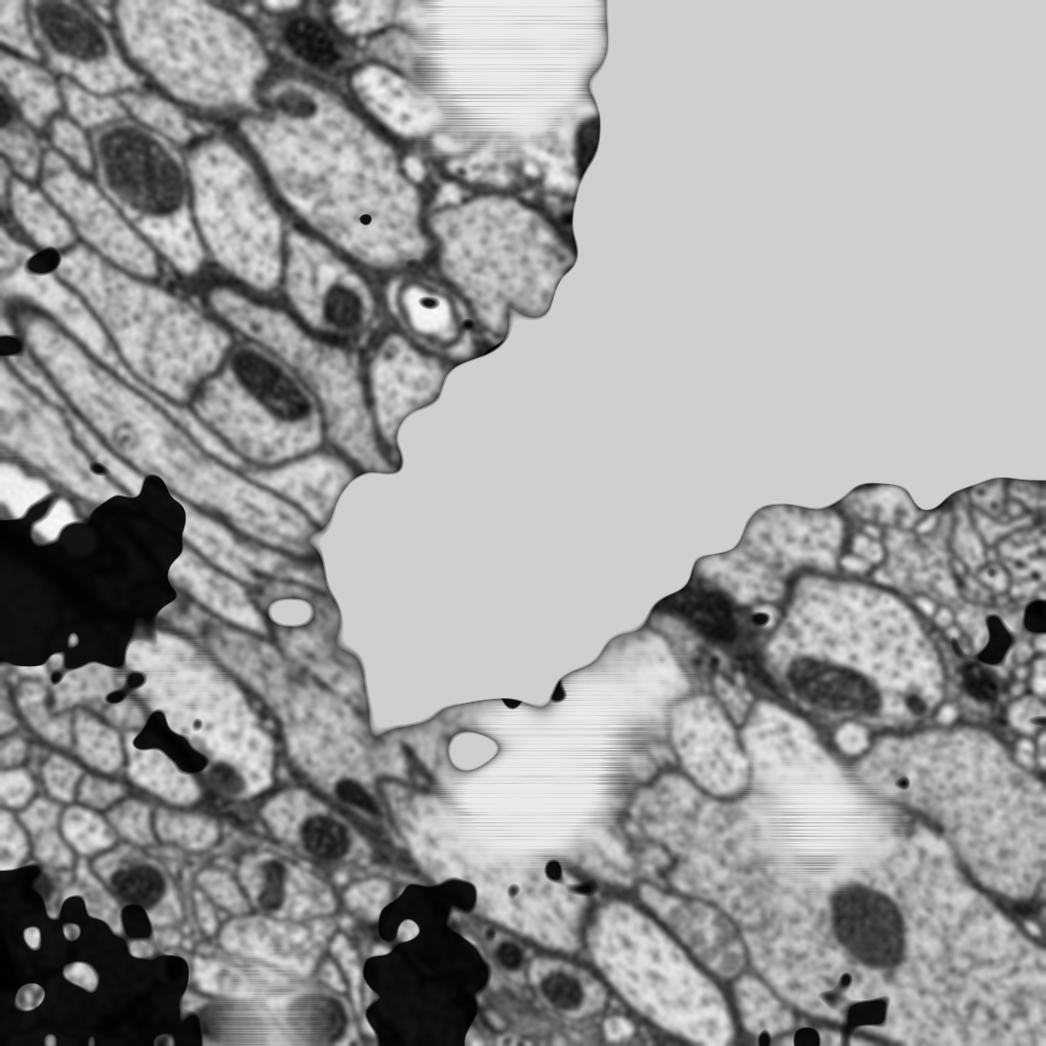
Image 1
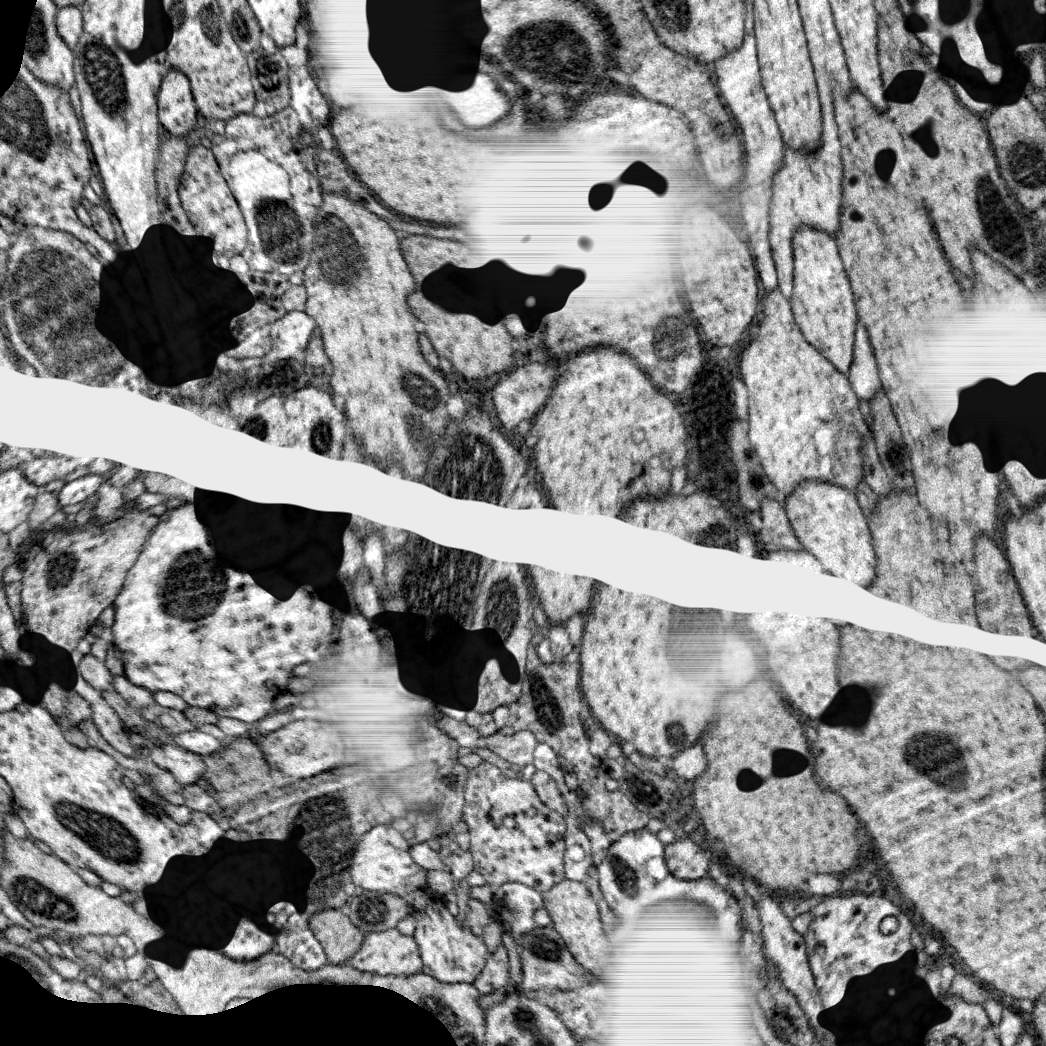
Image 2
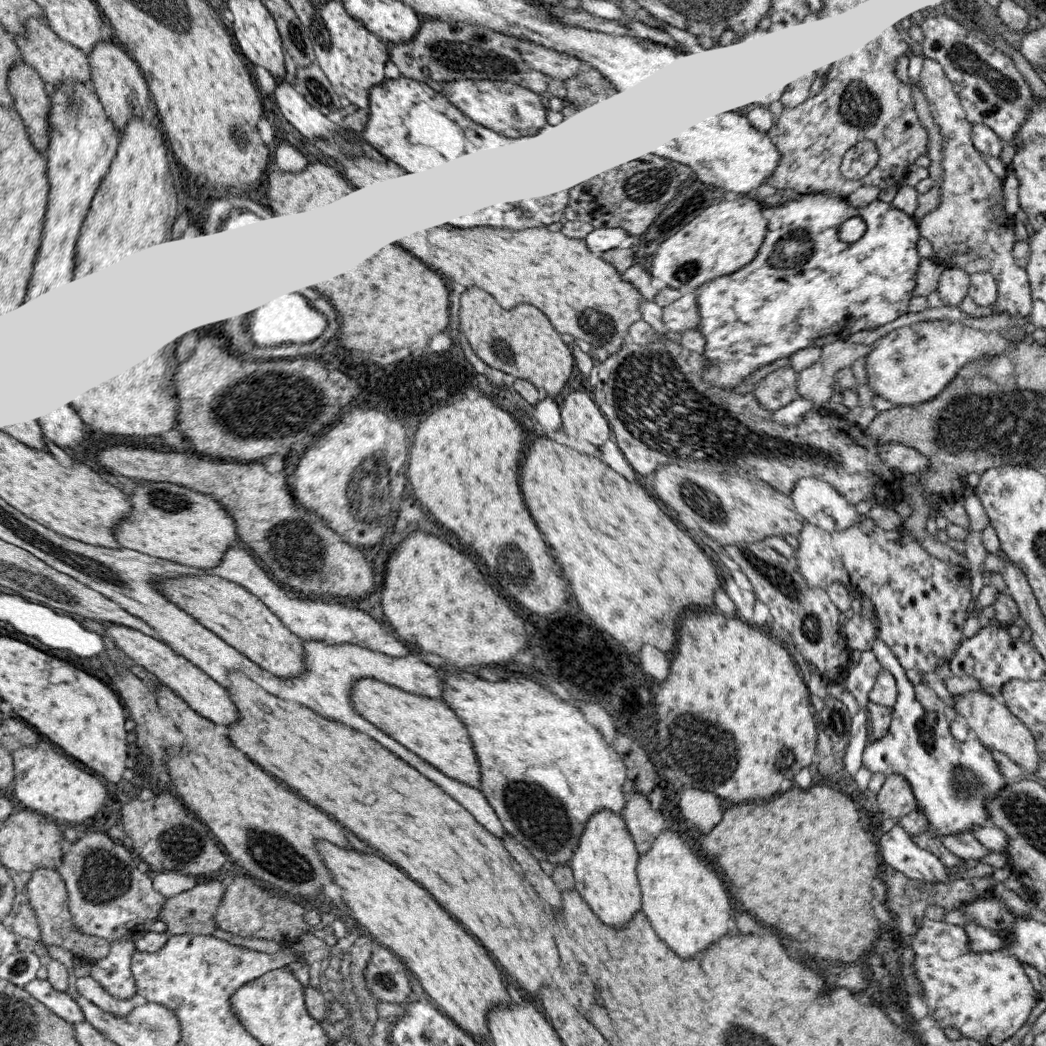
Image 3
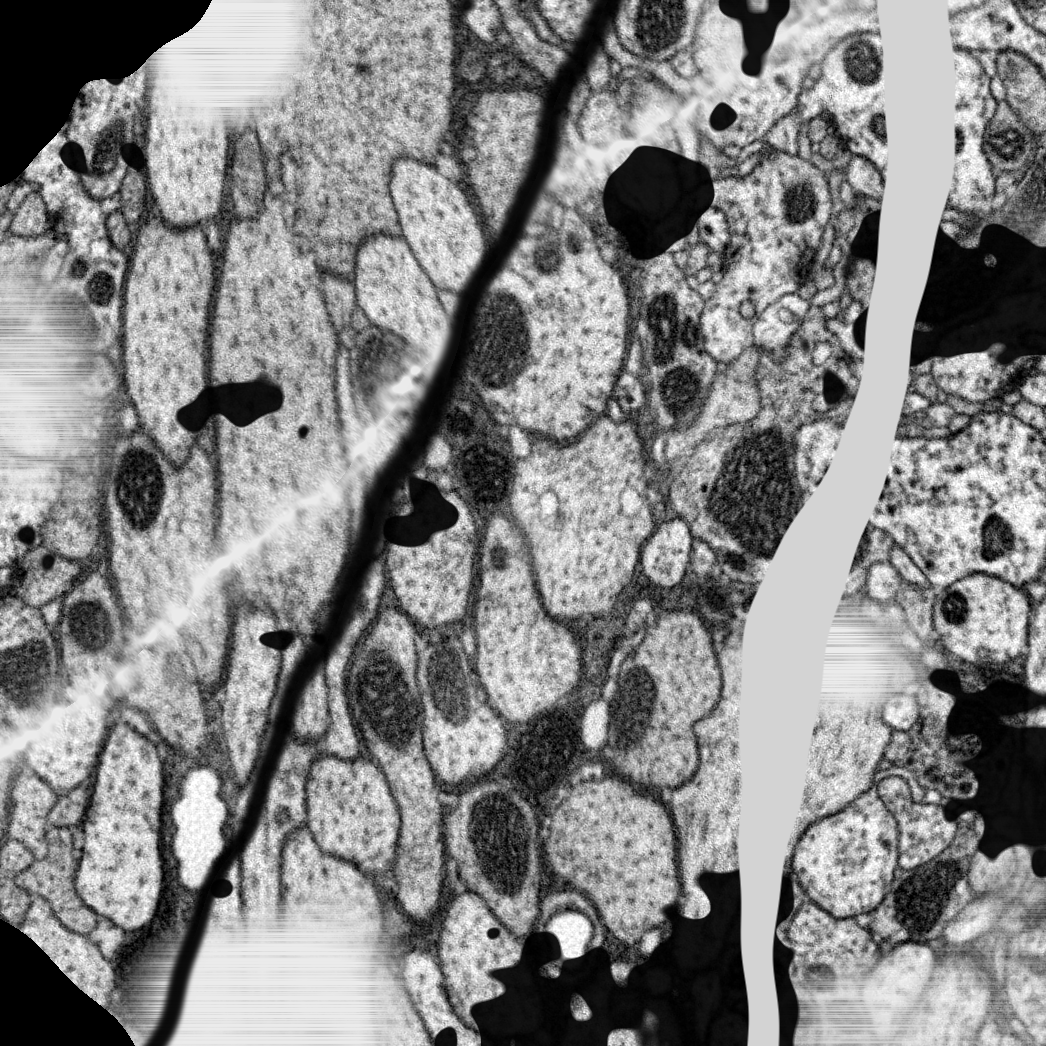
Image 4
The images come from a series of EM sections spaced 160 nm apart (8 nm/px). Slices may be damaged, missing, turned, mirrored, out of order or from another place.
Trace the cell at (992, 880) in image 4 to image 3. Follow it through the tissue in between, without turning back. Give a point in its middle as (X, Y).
(555, 64)

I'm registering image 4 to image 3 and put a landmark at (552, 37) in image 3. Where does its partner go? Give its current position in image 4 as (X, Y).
(1007, 860)

